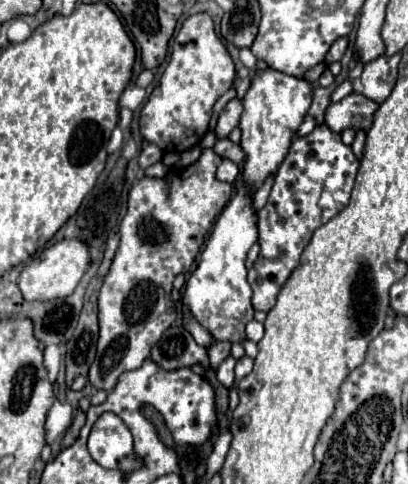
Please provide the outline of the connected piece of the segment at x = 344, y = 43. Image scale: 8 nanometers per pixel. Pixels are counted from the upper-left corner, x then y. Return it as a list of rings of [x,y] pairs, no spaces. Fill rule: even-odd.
[[[348,37],[336,39],[336,43],[332,43],[332,47],[330,47],[330,51],[328,51],[328,55],[326,55],[324,61],[326,61],[328,65],[334,63],[334,61],[340,61],[342,55],[344,55],[344,51],[346,51],[346,47],[348,47]]]

